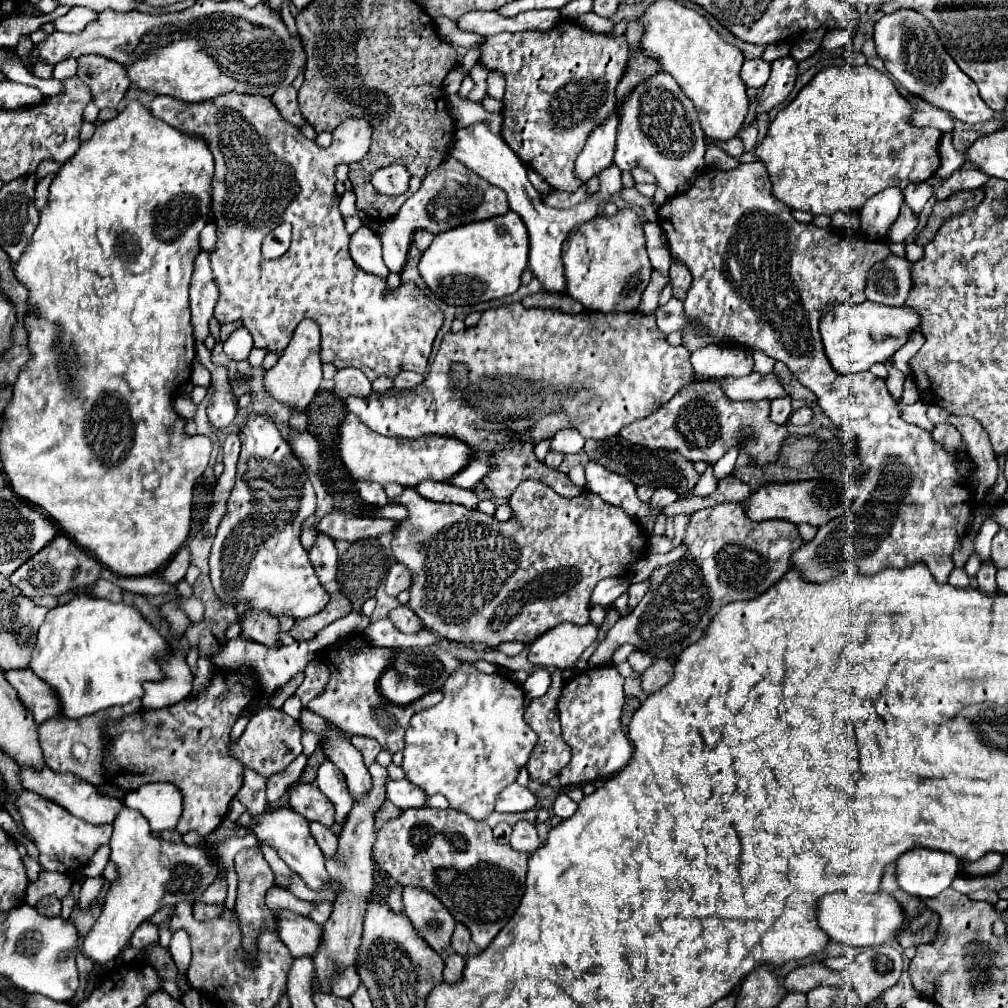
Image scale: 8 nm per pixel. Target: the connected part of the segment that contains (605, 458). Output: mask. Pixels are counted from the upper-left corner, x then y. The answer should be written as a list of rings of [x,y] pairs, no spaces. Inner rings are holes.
[[[611,437],[605,441],[593,441],[589,439],[585,443],[585,453],[591,461],[601,463],[605,469],[627,477],[629,481],[633,481],[635,485],[653,485],[653,487],[669,487],[675,489],[677,493],[685,495],[689,493],[697,481],[699,481],[699,473],[695,473],[693,463],[687,461],[685,457],[681,457],[679,453],[653,453],[649,449],[641,449],[641,447],[631,447],[625,441],[621,441],[621,437]]]

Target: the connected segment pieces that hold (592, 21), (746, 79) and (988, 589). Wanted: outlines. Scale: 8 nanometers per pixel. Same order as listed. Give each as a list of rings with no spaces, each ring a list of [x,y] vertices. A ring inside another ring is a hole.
[[[593,11],[583,13],[583,15],[577,19],[577,23],[579,23],[583,29],[589,29],[589,31],[601,29],[601,33],[607,33],[607,31],[611,31],[611,29],[613,29],[613,23],[611,23],[609,19],[599,17],[599,15],[595,15]]]
[[[745,59],[743,69],[741,69],[741,81],[747,87],[763,87],[765,81],[769,79],[769,63],[763,59]]]
[[[981,565],[977,573],[977,587],[981,593],[997,593],[997,583],[995,583],[995,565]]]

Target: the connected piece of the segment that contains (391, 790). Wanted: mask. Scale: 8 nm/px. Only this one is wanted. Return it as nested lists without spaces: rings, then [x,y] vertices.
[[[407,779],[401,781],[387,781],[387,799],[395,803],[399,809],[411,809],[411,807],[425,807],[427,805],[427,793],[417,789]]]

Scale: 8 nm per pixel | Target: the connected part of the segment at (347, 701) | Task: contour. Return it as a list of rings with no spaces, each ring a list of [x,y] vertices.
[[[357,633],[325,647],[319,659],[325,661],[325,665],[329,665],[331,679],[329,685],[325,685],[325,693],[309,701],[305,707],[313,709],[313,713],[325,717],[327,721],[333,721],[333,725],[337,725],[349,735],[363,735],[377,739],[379,745],[389,753],[401,751],[405,745],[403,737],[405,737],[405,729],[409,727],[411,715],[433,707],[443,697],[441,693],[427,693],[425,697],[421,697],[421,701],[415,701],[413,705],[389,705],[389,701],[385,701],[385,697],[377,693],[377,677],[385,673],[385,665],[389,665],[389,657],[393,657],[393,649],[373,647],[363,635]]]

